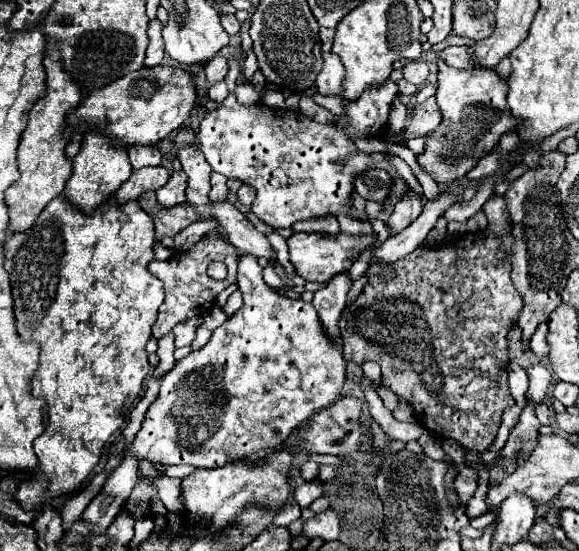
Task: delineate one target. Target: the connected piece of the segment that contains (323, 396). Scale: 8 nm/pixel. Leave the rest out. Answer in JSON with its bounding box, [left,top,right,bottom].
[82,254,346,530]

